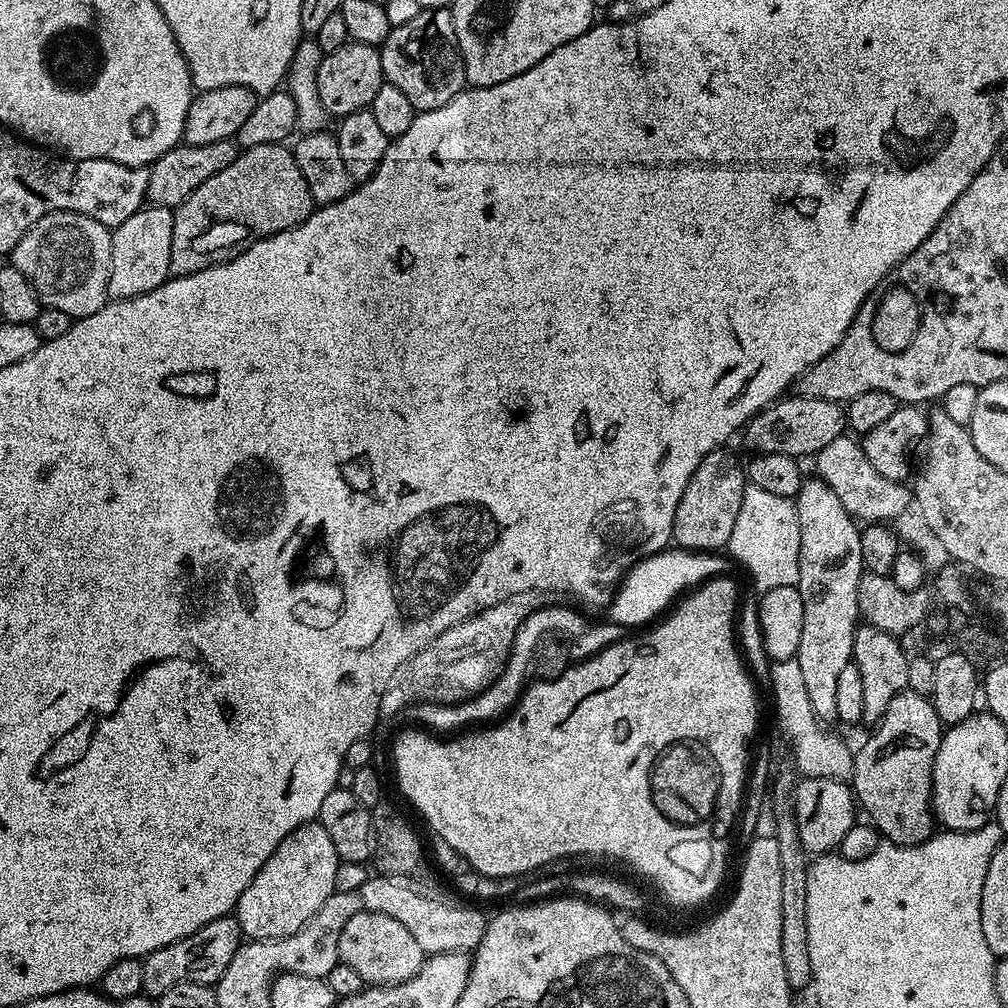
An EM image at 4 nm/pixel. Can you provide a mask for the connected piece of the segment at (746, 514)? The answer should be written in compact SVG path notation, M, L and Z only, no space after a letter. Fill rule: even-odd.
M748 486L744 489L744 497L742 498L742 510L738 510L738 522L734 522L734 534L730 538L727 551L732 552L731 559L741 564L746 571L752 575L752 580L757 584L760 590L774 590L774 586L797 586L799 582L799 526L798 526L798 514L796 513L796 506L792 500L786 498L778 498L778 494L769 494L767 490L758 490L757 488Z

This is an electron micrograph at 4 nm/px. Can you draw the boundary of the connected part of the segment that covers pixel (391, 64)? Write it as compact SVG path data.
M425 8L418 18L406 22L406 26L392 29L392 33L379 45L380 61L387 83L398 86L406 98L416 107L417 112L429 112L438 106L446 106L459 92L465 91L464 64L460 61L460 49L456 46L454 18L448 8Z

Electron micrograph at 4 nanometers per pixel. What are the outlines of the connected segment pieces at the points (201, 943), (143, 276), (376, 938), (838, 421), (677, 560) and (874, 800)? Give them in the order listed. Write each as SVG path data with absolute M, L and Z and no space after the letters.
M229 914L214 918L214 922L206 922L202 930L194 930L194 934L178 942L170 942L170 946L162 946L143 957L144 992L149 997L158 998L166 994L170 986L178 986L182 982L215 985L222 978L226 966L230 966L230 958L234 958L241 943L240 923L236 921L235 915Z
M139 208L122 226L111 229L112 253L108 294L113 301L150 294L170 279L170 242L174 242L174 212L170 208Z
M359 912L346 922L342 938L338 938L338 954L340 963L362 974L368 986L406 982L418 974L426 959L422 946L418 946L418 941L402 922L394 922L394 918L377 912Z
M788 394L753 416L742 429L744 444L752 454L790 454L797 458L815 457L834 438L845 435L846 412L835 400Z
M665 550L638 561L628 569L624 579L617 587L615 596L612 597L611 604L607 605L606 612L612 615L609 616L611 623L631 630L635 624L645 623L644 625L647 625L649 622L655 621L685 590L695 589L697 586L727 573L724 571L727 570L729 561L727 559L724 561L722 557L723 555L710 552Z
M909 690L900 692L871 732L872 737L860 749L855 749L852 762L850 787L859 807L868 811L867 819L887 843L914 846L926 842L934 835L932 771L942 735L942 725L931 699Z

